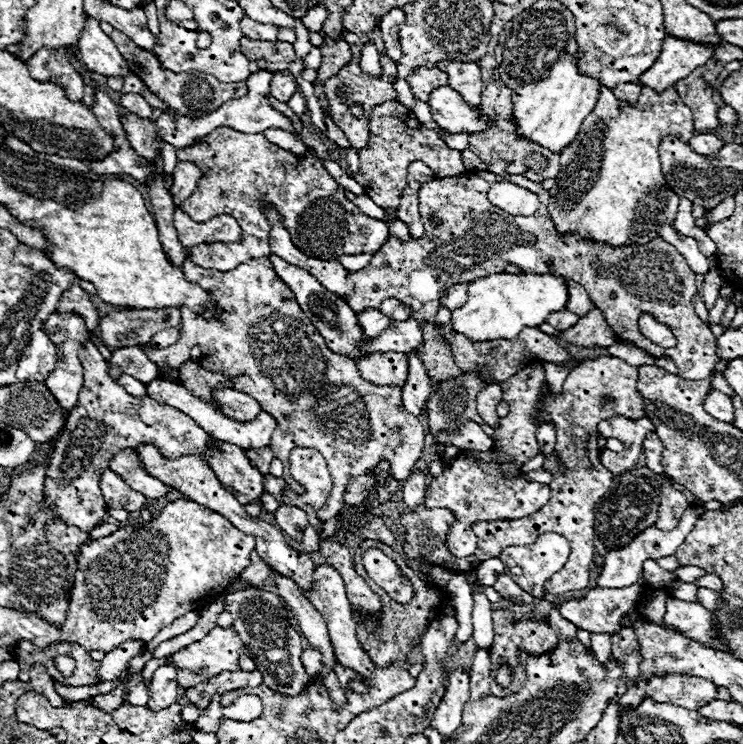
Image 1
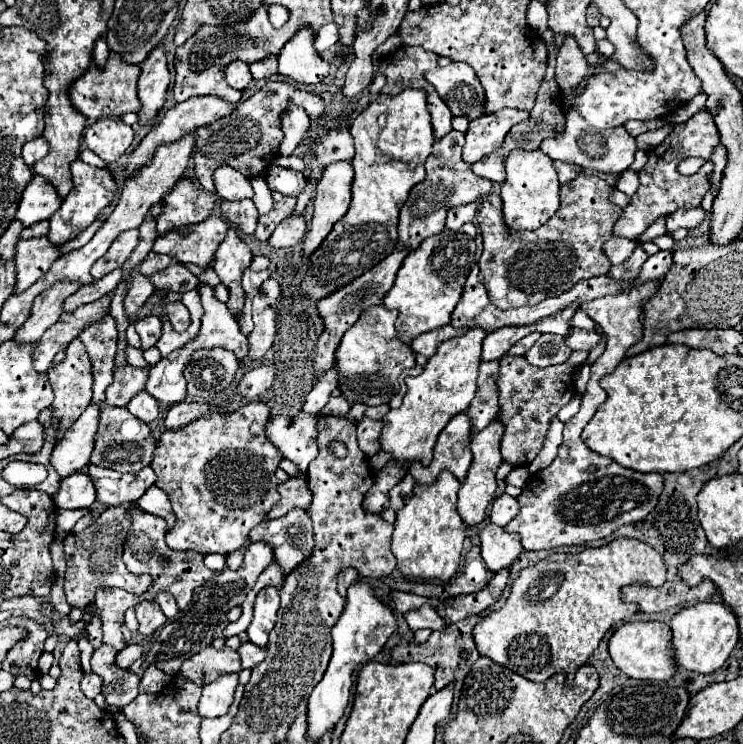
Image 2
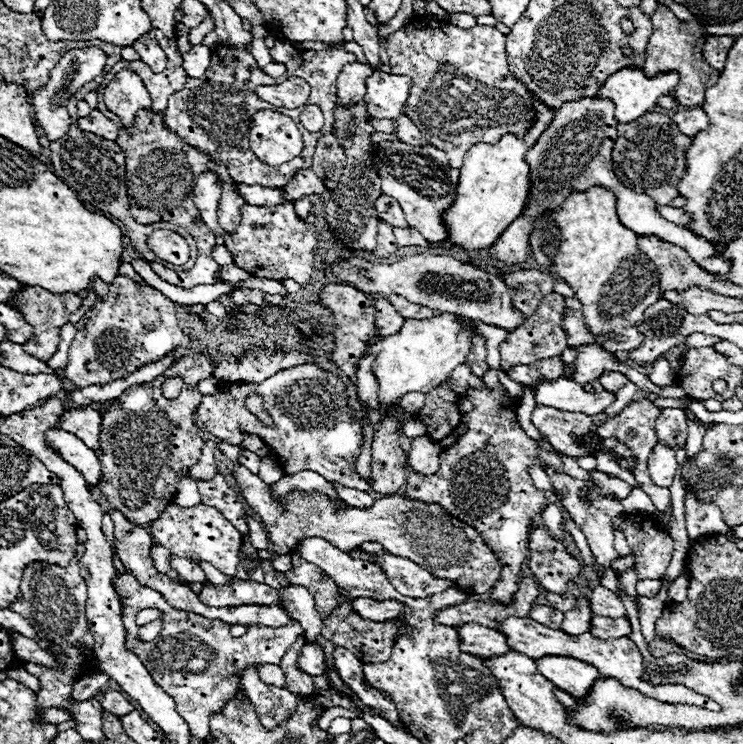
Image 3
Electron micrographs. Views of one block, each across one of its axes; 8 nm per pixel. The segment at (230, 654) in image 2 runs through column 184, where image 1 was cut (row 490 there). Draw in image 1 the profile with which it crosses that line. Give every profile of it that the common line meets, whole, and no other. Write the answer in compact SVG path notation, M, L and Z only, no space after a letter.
M662 476L662 492L660 492L660 508L658 508L658 530L674 530L678 526L678 520L682 512L688 508L688 500L682 492L678 492L666 476Z

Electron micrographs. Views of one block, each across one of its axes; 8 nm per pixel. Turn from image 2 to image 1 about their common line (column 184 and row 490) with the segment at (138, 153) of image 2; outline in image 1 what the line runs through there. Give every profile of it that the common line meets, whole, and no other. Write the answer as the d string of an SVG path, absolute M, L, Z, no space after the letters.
M108 468L100 476L100 490L102 490L102 496L104 496L108 508L124 508L128 512L134 512L134 510L144 508L144 504L146 504L146 496L128 488L120 480L120 476L116 476Z

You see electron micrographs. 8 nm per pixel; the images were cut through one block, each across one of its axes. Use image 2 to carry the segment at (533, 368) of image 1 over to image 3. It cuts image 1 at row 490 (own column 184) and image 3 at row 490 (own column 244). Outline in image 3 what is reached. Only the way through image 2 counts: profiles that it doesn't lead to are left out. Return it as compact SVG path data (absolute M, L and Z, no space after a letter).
M488 370L484 374L484 382L492 388L488 390L472 390L466 394L466 398L472 402L472 410L462 414L460 422L468 426L468 432L464 436L458 438L458 442L452 448L446 448L442 452L442 466L440 472L436 476L416 476L410 474L406 480L406 498L410 500L422 500L422 502L434 502L440 504L448 514L456 516L458 520L470 524L472 528L476 528L476 532L484 538L484 542L492 548L492 552L500 558L500 582L494 584L494 590L490 594L490 600L498 600L498 602L510 602L518 590L518 574L520 574L520 566L526 560L528 554L528 524L530 520L542 512L542 508L548 504L548 496L546 492L534 488L532 478L528 476L526 468L538 464L534 458L540 456L542 460L546 460L548 464L556 464L556 468L562 470L562 462L556 454L546 454L542 452L536 442L532 438L528 438L516 418L516 408L518 402L508 398L506 390L498 384L498 376L494 370Z

